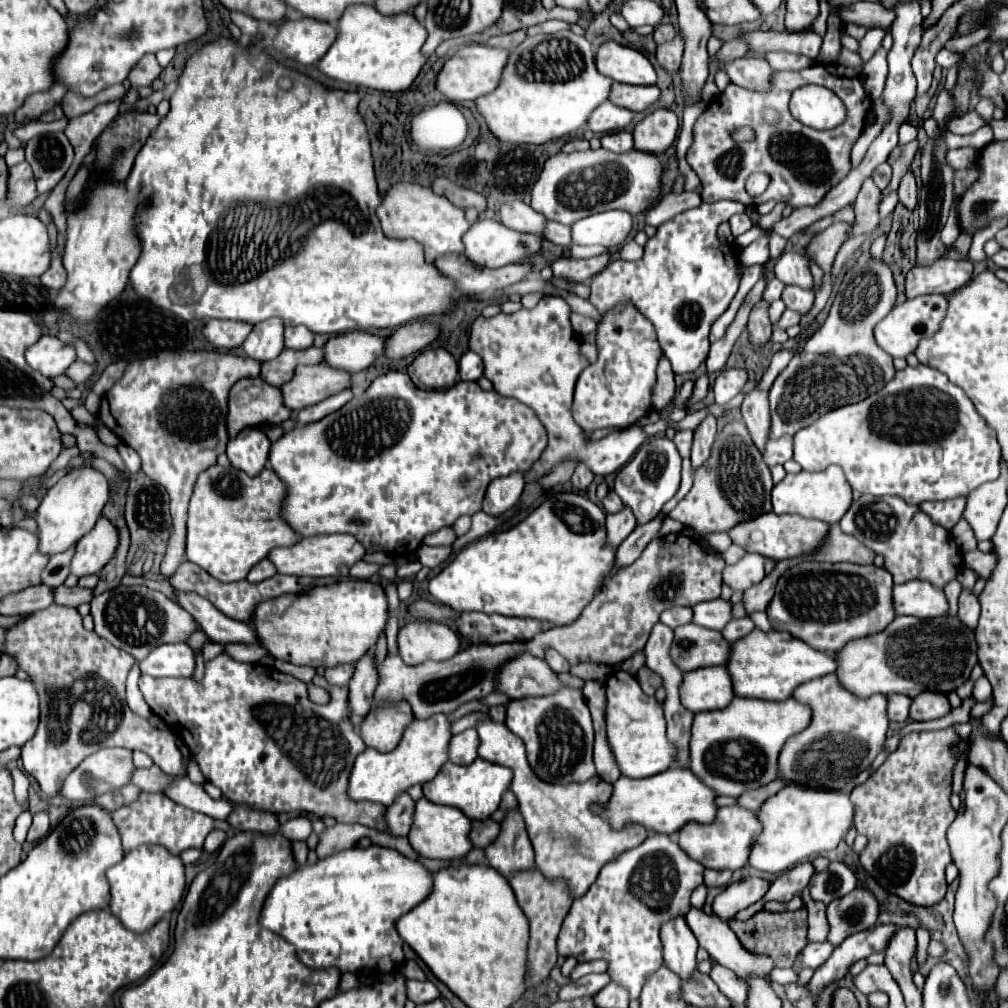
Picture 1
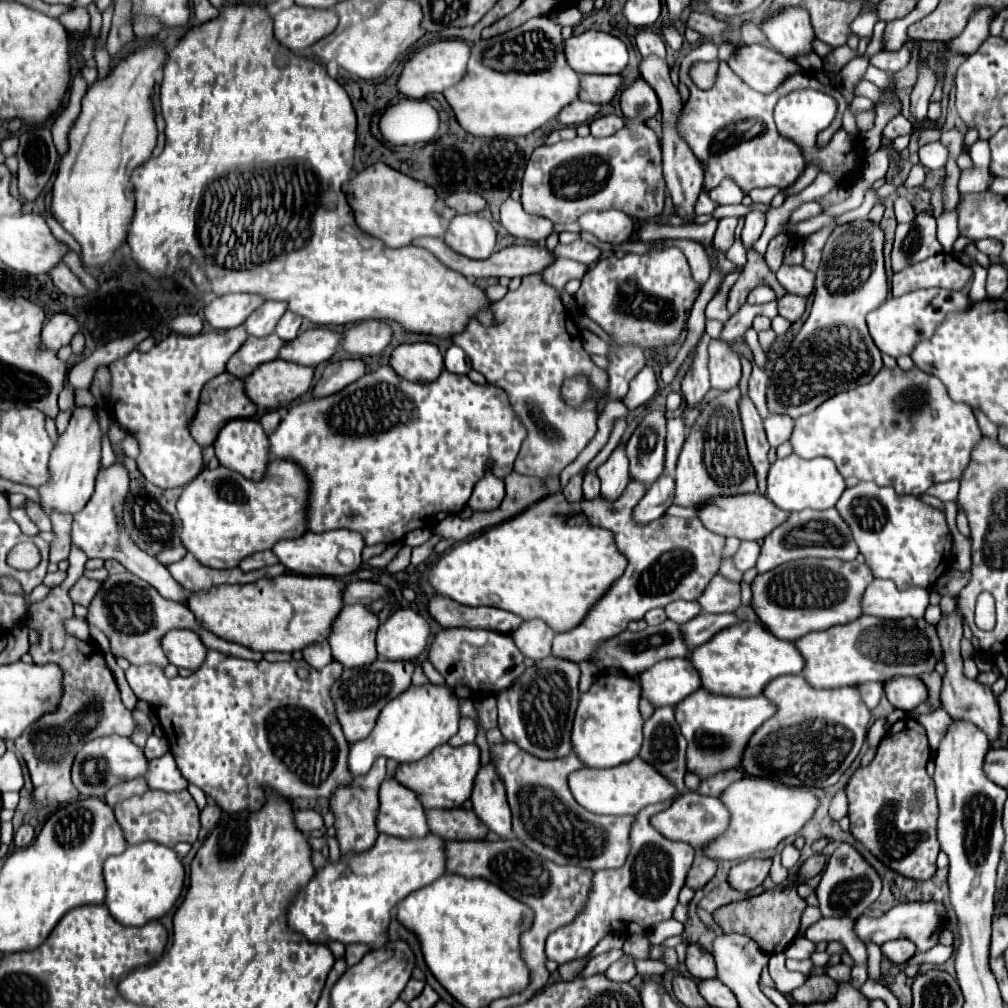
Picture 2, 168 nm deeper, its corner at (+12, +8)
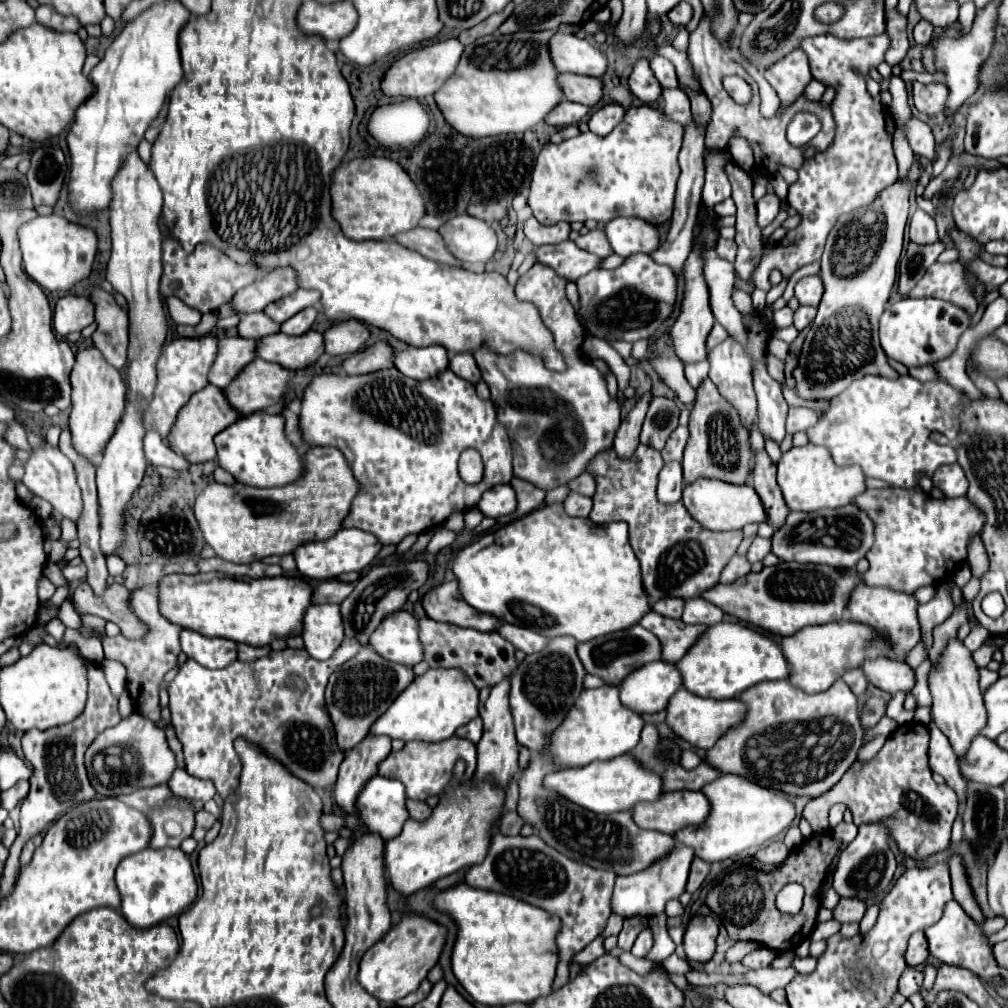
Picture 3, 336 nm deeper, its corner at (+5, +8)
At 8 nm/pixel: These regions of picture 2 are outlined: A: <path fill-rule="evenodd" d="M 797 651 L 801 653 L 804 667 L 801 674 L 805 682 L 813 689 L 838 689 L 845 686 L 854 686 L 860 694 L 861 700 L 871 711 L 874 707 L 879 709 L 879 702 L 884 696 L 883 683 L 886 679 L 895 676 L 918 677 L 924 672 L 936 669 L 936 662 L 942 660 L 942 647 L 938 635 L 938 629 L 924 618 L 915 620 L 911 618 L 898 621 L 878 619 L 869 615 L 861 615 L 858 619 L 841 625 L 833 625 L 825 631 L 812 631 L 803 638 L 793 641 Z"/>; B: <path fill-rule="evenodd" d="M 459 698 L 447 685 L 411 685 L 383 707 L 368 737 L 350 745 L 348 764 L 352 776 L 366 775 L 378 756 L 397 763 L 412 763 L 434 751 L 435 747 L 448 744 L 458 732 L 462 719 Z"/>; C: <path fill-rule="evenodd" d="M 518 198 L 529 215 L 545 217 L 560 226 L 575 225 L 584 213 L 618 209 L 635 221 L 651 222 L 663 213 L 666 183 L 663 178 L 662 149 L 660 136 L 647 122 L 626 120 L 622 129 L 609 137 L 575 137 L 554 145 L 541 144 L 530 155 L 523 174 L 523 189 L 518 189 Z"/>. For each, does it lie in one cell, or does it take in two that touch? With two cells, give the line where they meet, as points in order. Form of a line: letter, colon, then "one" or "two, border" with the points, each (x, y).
A: two, border (882, 683), (880, 681), (866, 681), (857, 683), (854, 686)
B: one
C: one

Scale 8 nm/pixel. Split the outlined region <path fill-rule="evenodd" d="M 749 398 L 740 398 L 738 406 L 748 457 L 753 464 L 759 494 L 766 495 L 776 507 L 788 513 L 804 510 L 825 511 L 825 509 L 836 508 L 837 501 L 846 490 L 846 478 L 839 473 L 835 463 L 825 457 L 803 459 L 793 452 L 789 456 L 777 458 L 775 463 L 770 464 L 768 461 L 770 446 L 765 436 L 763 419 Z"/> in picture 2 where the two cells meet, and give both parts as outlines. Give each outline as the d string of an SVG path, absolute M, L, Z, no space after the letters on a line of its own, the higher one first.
M740 398L738 406L748 457L755 471L758 492L760 495L766 495L767 477L770 471L770 461L768 461L770 446L765 436L763 419L757 413L757 408L749 398Z
M793 452L770 464L766 496L776 507L788 513L804 510L825 511L836 508L837 501L846 490L845 482L846 478L839 473L831 459L816 457L807 460Z

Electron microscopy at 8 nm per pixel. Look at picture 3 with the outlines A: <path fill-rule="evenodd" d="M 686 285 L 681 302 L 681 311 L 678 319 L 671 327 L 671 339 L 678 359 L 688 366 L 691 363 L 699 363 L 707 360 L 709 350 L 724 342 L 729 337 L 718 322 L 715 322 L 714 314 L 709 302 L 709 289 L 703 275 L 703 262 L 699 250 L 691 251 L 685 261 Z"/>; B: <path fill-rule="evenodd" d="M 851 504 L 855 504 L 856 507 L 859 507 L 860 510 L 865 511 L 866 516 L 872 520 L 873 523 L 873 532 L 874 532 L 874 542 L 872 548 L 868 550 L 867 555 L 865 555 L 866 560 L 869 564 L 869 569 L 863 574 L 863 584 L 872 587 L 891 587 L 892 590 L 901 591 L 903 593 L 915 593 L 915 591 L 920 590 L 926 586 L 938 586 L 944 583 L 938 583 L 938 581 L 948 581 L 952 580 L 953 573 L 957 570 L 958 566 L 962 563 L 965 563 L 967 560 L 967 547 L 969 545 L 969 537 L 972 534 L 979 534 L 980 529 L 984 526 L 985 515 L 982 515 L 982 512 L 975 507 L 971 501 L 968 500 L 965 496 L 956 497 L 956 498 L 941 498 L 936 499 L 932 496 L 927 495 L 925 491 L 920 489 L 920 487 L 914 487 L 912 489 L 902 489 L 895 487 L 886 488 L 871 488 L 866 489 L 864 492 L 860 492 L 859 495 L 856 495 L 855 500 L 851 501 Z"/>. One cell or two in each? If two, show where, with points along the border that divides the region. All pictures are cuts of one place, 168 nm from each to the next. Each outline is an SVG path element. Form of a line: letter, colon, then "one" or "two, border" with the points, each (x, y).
A: two, border (715, 322), (707, 335), (706, 345), (708, 350)
B: one

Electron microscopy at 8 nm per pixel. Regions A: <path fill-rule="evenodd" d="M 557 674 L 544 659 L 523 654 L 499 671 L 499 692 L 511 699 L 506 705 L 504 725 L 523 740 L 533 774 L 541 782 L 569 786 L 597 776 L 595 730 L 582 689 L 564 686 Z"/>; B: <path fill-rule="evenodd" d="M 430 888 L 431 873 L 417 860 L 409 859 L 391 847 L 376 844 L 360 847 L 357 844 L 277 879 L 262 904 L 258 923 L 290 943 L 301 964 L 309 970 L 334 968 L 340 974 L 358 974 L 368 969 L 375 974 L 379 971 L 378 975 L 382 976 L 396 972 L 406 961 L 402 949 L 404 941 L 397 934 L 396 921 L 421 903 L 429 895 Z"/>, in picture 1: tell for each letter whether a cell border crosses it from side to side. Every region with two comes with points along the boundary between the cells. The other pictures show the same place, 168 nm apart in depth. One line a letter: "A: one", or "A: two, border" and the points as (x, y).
A: two, border (564, 686), (554, 694), (522, 696), (511, 700)
B: one

